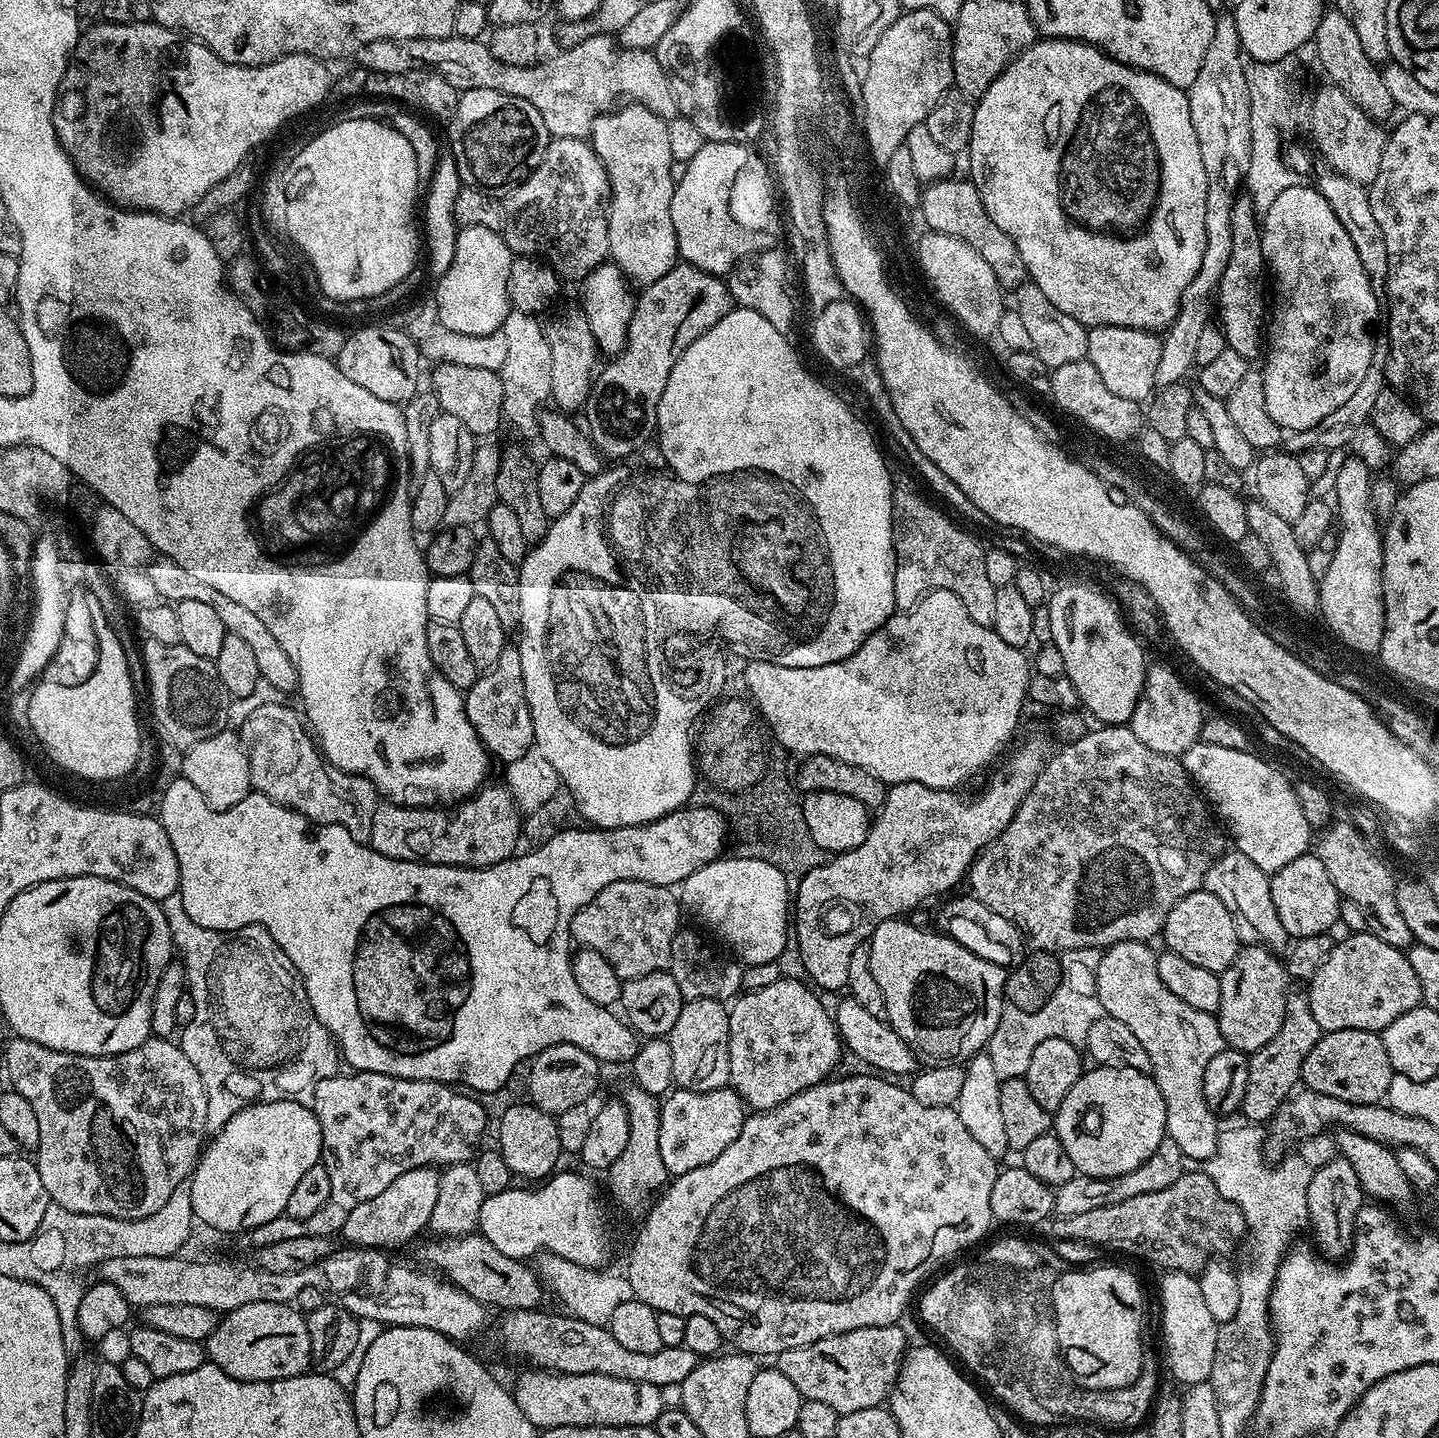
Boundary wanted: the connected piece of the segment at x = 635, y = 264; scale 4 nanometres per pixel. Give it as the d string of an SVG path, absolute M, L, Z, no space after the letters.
M628 104L614 112L601 114L592 124L590 143L598 154L602 166L608 171L612 199L608 202L608 255L611 263L623 270L633 285L643 286L658 282L677 264L680 251L674 234L674 218L670 218L670 202L674 198L676 184L670 178L670 154L668 121L654 114L641 104Z

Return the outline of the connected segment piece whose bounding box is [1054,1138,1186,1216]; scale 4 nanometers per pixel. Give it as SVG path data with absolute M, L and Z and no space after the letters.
M1165 1138L1150 1154L1150 1158L1138 1170L1130 1170L1130 1174L1110 1178L1094 1178L1093 1176L1076 1175L1070 1178L1070 1182L1062 1182L1060 1188L1055 1189L1056 1206L1054 1209L1056 1216L1069 1216L1070 1214L1086 1214L1086 1210L1099 1210L1101 1206L1118 1206L1118 1202L1126 1202L1126 1198L1138 1198L1138 1194L1154 1194L1154 1190L1166 1190L1166 1186L1178 1182L1178 1178L1186 1171L1186 1157L1178 1146L1178 1142Z

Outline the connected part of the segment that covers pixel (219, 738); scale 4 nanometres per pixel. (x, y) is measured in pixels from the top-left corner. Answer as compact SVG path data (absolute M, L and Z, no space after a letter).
M225 730L214 734L187 749L183 756L184 761L180 764L181 770L184 771L181 772L183 779L189 780L214 810L230 810L253 791L248 749L235 731Z

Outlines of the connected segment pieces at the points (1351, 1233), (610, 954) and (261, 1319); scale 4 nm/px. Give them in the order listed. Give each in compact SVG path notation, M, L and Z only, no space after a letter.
M1337 1158L1313 1171L1310 1190L1306 1192L1307 1223L1310 1228L1312 1224L1315 1247L1325 1260L1340 1262L1351 1253L1352 1239L1356 1236L1356 1215L1365 1203L1366 1197L1358 1182L1358 1174L1354 1174L1354 1166L1350 1166L1350 1162Z
M608 882L572 919L572 938L580 948L598 950L621 981L662 972L670 962L670 946L681 927L682 905L675 891L663 883Z
M250 1302L250 1306L238 1306L238 1310L227 1312L208 1335L206 1356L211 1363L230 1374L230 1378L239 1380L285 1380L305 1375L311 1369L308 1367L314 1364L305 1313L292 1304L282 1302Z

